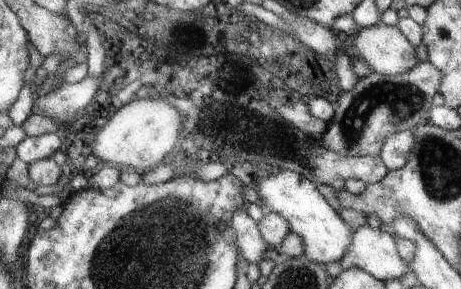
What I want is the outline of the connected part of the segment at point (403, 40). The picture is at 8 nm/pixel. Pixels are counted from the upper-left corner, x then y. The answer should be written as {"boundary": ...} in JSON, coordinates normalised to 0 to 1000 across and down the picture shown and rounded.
{"boundary":[[[833,80],[779,93],[759,176],[809,249],[837,260],[885,253],[913,221],[898,156],[868,97]]]}

